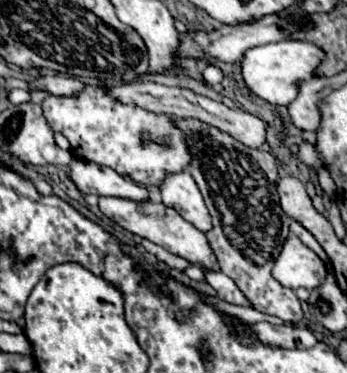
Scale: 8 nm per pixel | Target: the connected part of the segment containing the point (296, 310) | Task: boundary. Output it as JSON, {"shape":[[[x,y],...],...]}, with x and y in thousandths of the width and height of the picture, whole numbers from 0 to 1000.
{"shape":[[[496,322],[524,343],[536,386],[553,408],[548,466],[565,483],[617,611],[594,627],[634,724],[663,740],[715,794],[726,820],[761,842],[801,847],[818,863],[859,869],[876,842],[847,777],[807,767],[784,740],[784,713],[830,633],[836,584],[813,568],[795,515],[801,445],[795,424],[767,402],[715,397],[576,322]]]}

